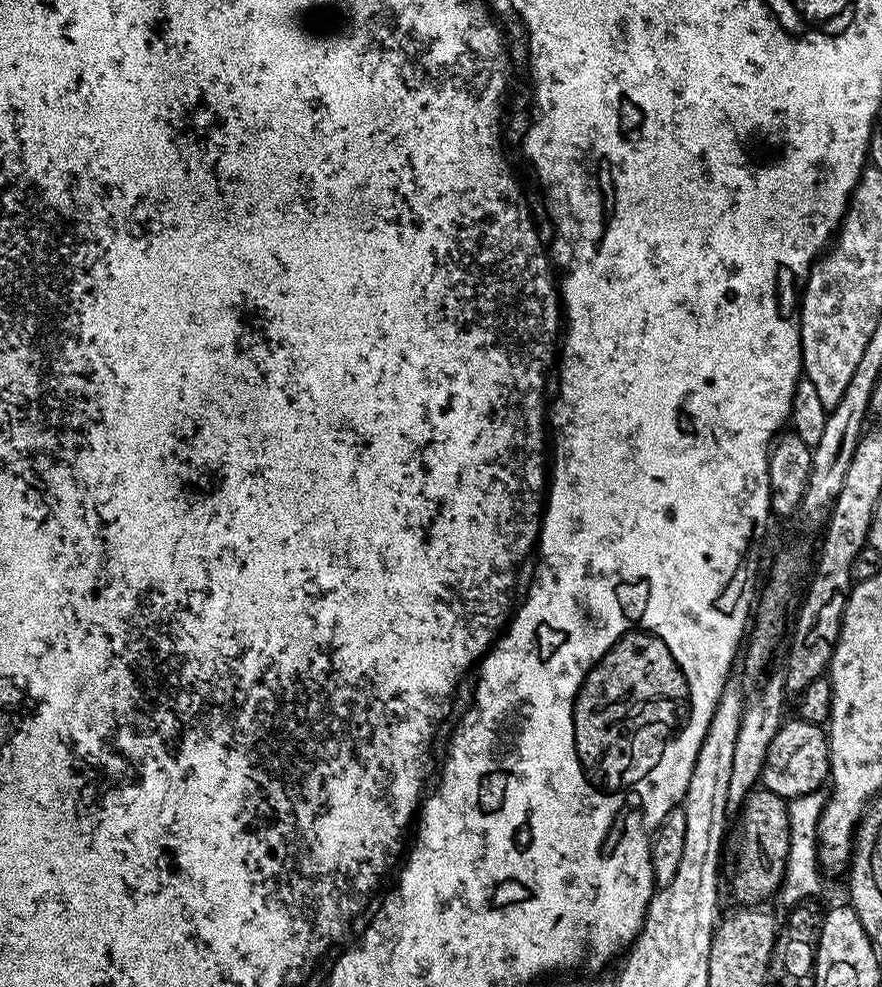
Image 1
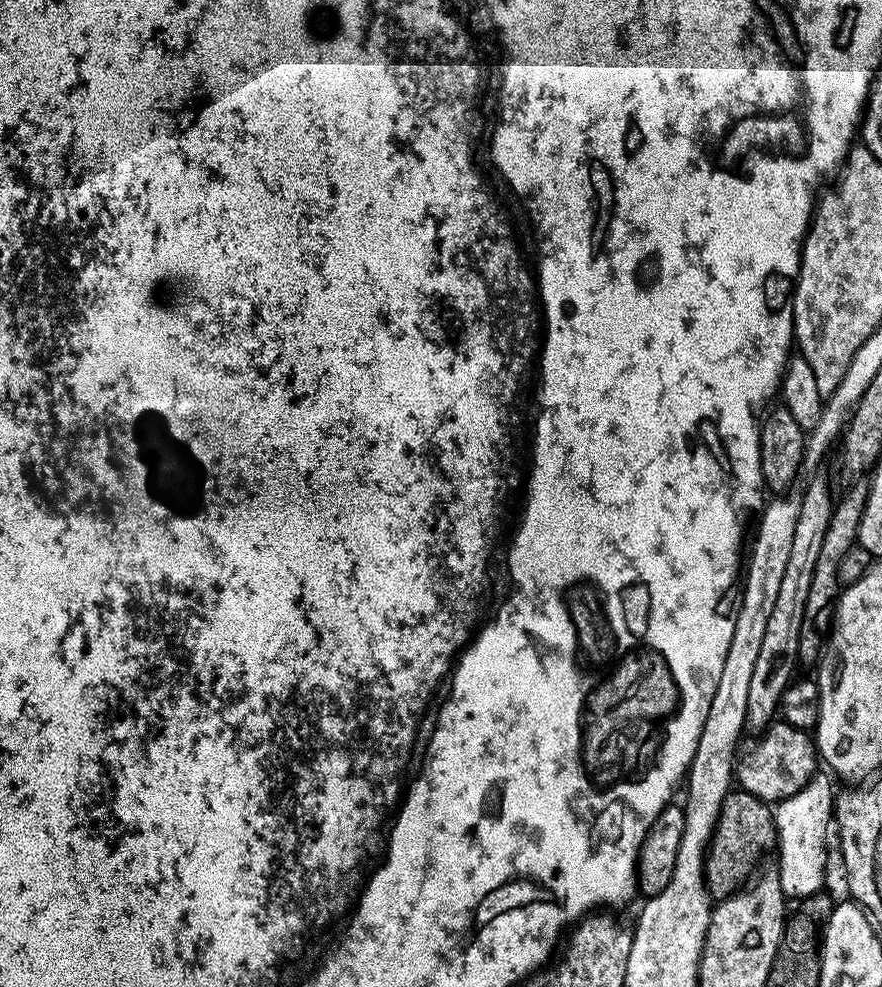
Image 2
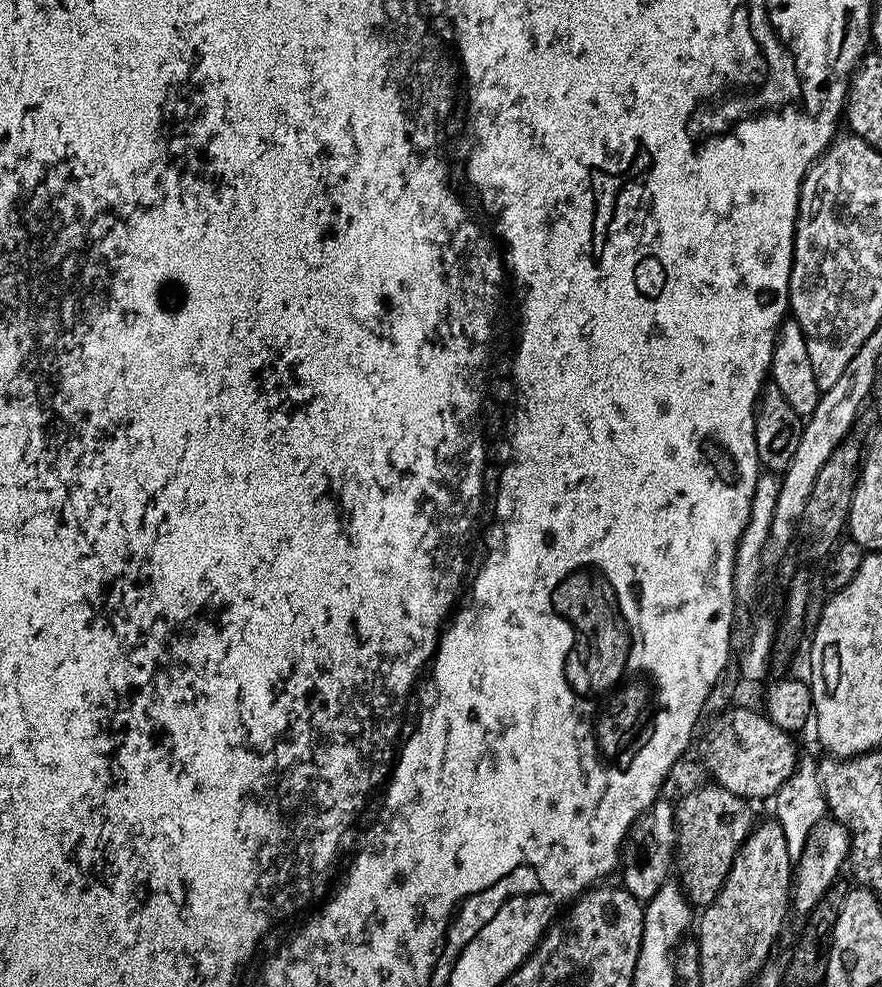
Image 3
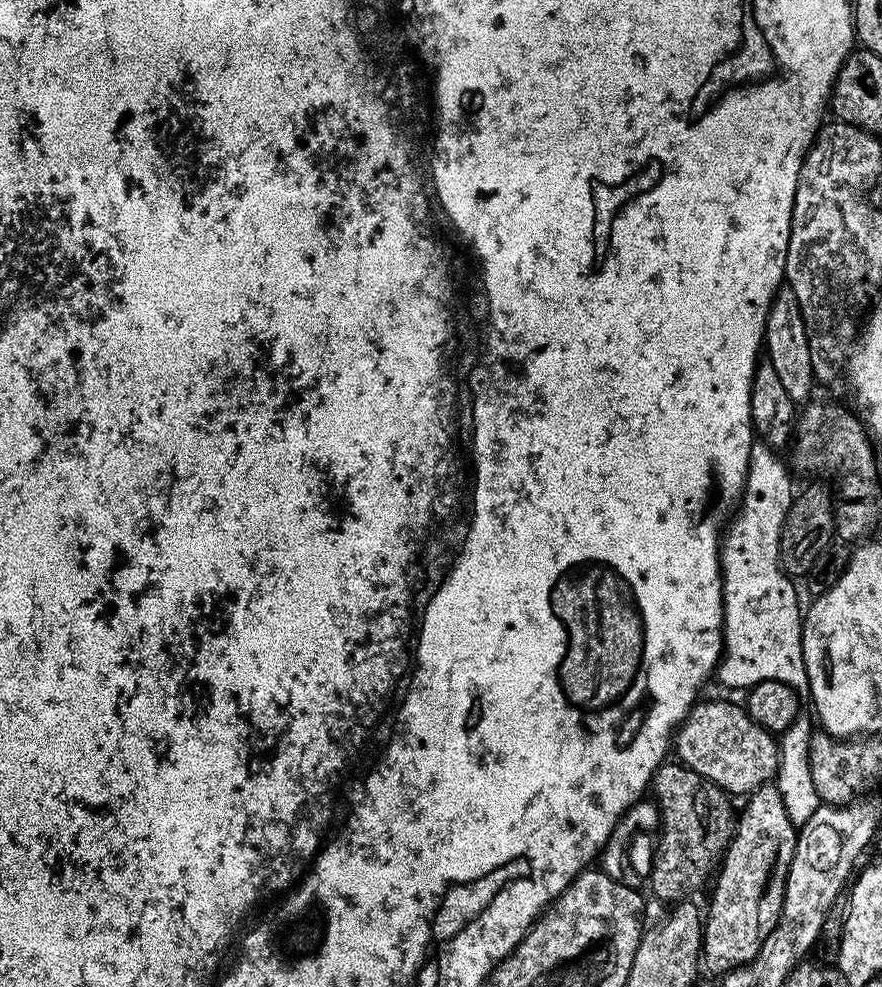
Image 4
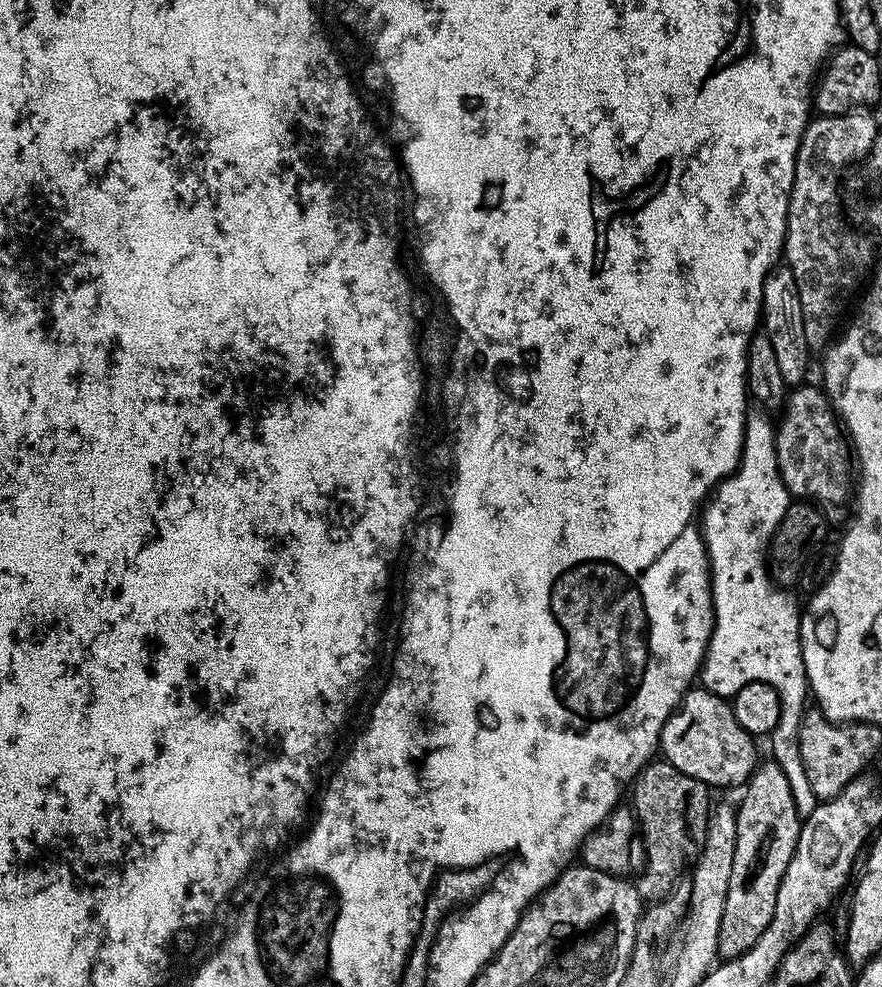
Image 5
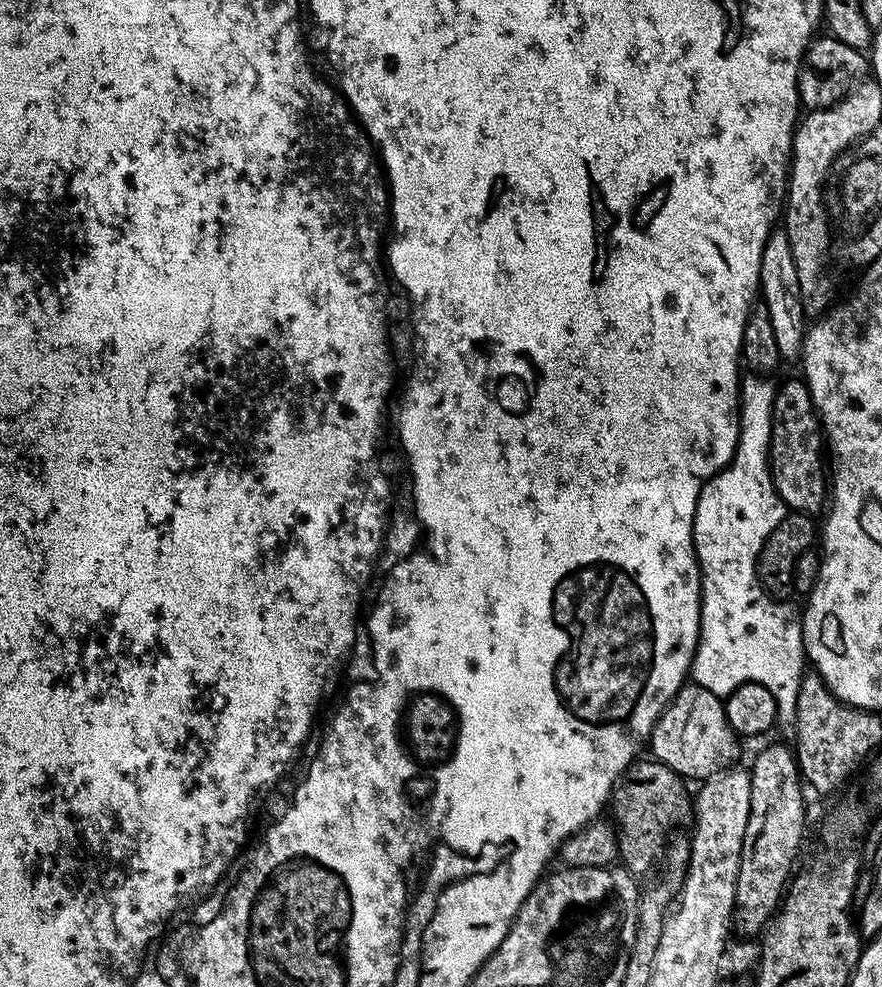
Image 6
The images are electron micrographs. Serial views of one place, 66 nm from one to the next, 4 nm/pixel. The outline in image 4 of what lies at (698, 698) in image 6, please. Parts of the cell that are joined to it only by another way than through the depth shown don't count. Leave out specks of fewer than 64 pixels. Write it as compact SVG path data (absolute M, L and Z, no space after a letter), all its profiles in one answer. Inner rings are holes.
M703 700L693 704L688 717L674 733L675 759L717 784L723 792L747 797L775 777L780 761L777 737L754 722L747 707L739 708L728 700Z

